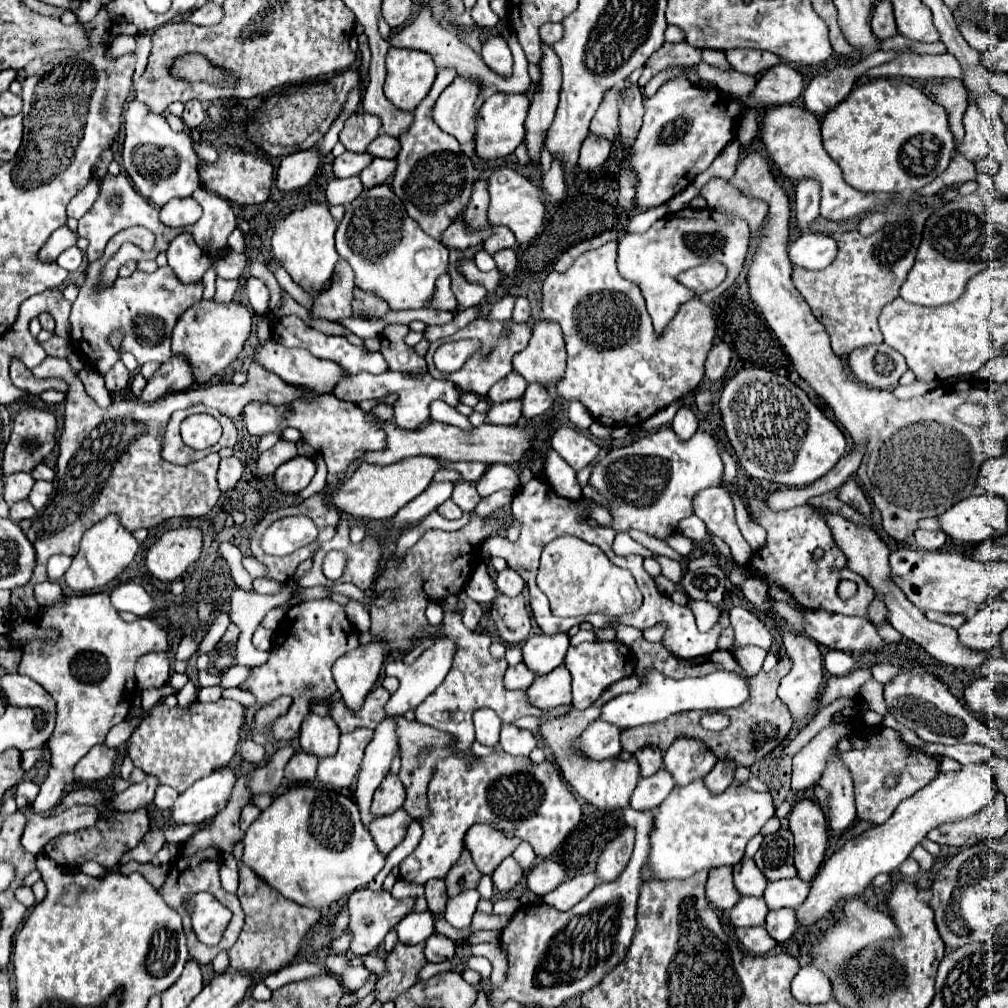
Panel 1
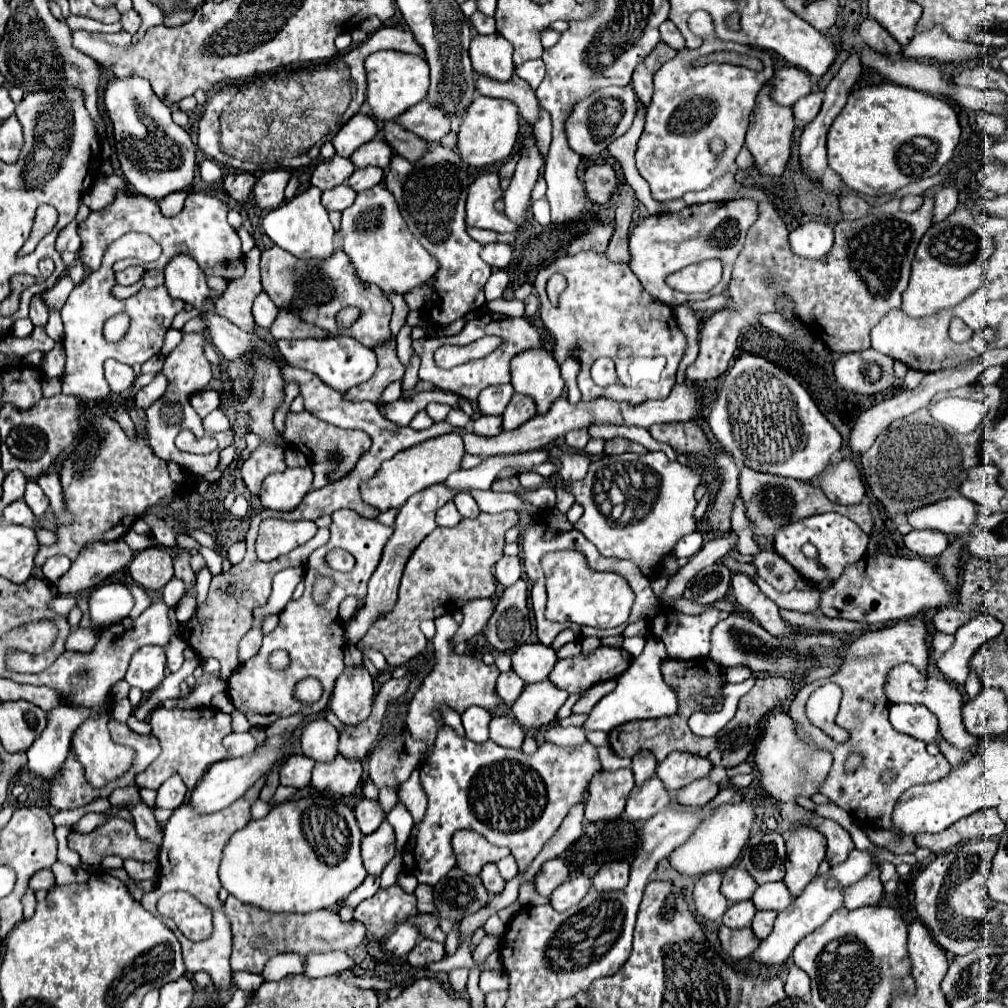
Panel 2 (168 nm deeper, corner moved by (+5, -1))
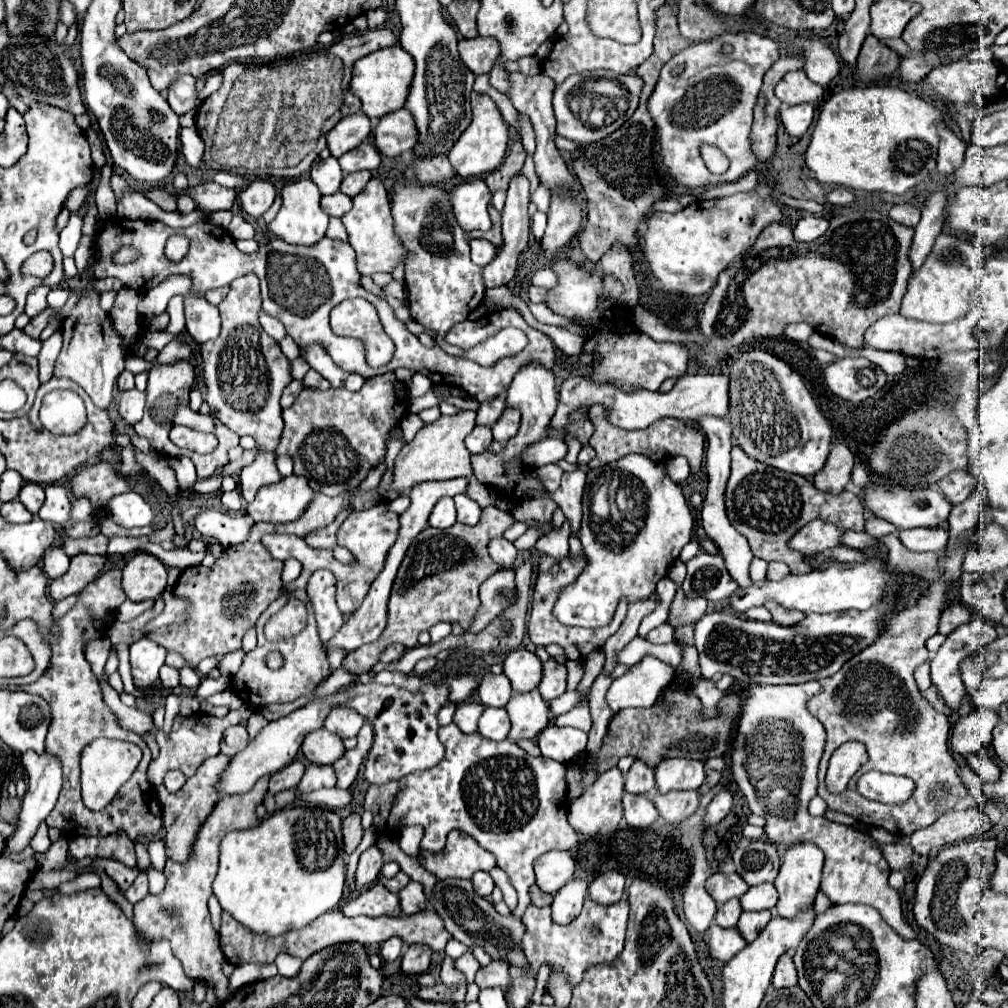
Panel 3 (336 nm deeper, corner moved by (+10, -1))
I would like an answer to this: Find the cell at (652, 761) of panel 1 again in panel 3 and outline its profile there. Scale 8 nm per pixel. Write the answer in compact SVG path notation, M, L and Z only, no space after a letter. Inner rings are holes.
M636 760L628 774L626 774L626 792L632 794L646 794L650 788L654 788L654 770L646 766L642 760Z

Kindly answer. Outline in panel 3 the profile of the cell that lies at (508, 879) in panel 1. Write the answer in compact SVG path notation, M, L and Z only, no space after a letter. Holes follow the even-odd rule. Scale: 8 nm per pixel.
M476 872L472 876L472 882L474 882L474 892L482 898L488 898L494 890L494 882L492 882L492 876L488 872Z

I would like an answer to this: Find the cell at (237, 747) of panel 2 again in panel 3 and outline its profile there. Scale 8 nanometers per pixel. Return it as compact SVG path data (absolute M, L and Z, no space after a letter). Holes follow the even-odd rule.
M230 726L226 732L224 732L224 738L222 738L222 754L224 756L234 756L236 752L244 750L246 744L250 742L250 736L246 732L244 726Z

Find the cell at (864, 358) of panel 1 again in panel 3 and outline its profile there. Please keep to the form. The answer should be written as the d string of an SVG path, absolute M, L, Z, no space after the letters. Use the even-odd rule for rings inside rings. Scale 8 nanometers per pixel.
M838 358L824 368L824 380L836 396L862 402L886 384L886 374L866 358Z

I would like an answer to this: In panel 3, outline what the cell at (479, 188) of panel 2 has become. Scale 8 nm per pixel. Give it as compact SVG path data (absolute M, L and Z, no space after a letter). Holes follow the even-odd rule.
M472 178L460 184L450 202L454 216L464 232L490 230L492 222L486 210L490 204L490 188L482 178Z

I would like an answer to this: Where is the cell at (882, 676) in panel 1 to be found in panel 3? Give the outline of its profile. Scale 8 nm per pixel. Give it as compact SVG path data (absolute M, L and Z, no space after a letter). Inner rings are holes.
M970 754L968 764L976 770L976 774L982 778L982 782L992 782L992 780L998 780L998 776L1000 776L998 764L994 764L992 760L988 760L980 754Z

